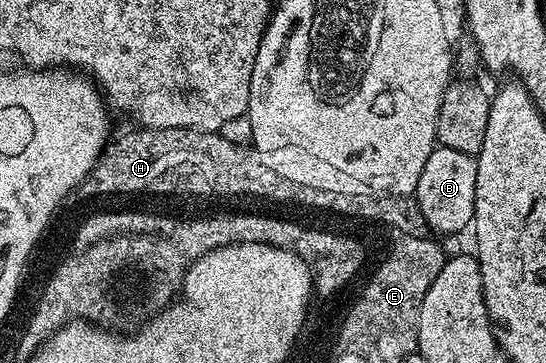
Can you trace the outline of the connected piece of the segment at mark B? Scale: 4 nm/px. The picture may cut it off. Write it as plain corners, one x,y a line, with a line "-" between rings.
447,146
434,147
431,151
431,159
427,159
423,167
423,175
419,175
415,200
422,212
424,224
434,229
437,233
457,233
460,229
468,230
473,223
475,211
475,175
477,174
477,162
471,154
463,151
455,151

